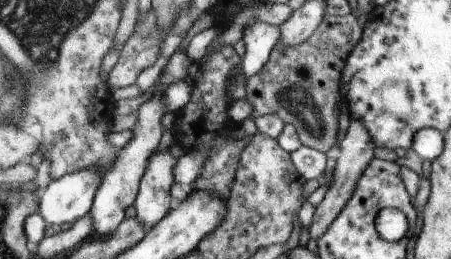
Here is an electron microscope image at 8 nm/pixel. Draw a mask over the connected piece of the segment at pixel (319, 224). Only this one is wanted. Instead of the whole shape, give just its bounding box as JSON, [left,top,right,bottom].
[309,120,376,240]

